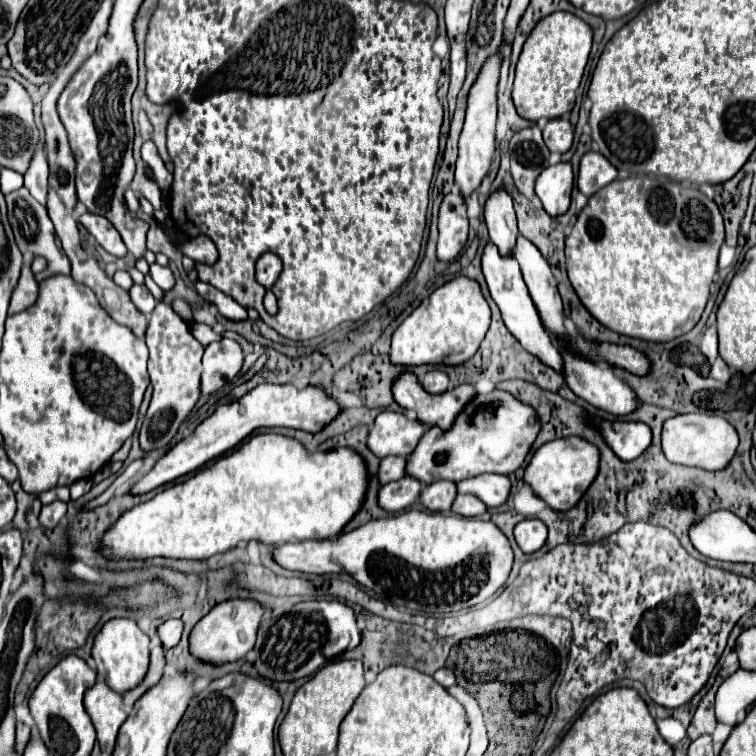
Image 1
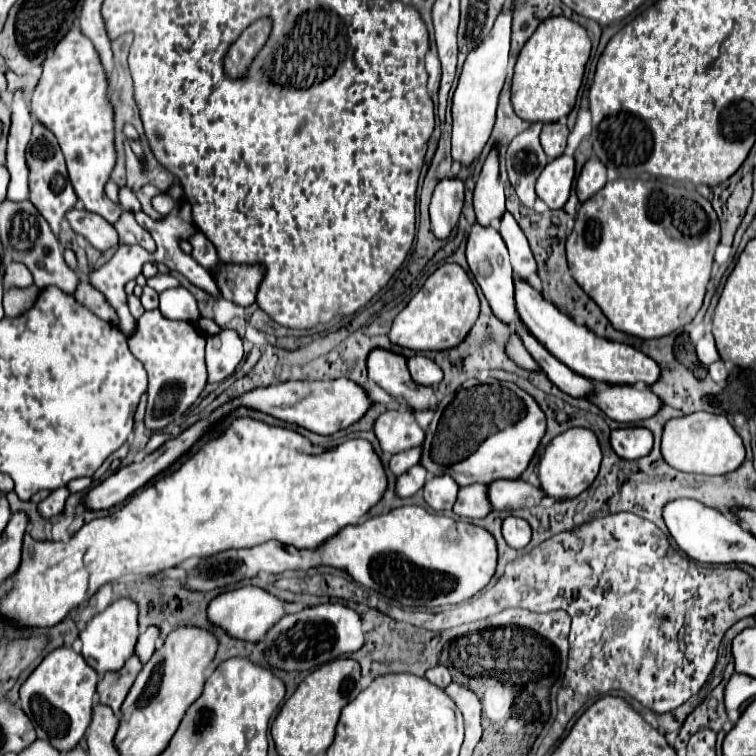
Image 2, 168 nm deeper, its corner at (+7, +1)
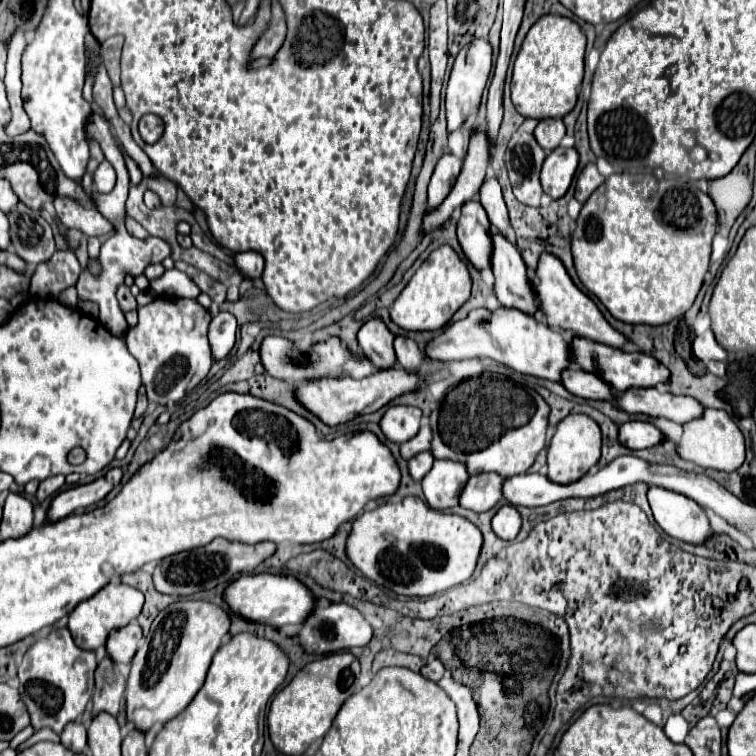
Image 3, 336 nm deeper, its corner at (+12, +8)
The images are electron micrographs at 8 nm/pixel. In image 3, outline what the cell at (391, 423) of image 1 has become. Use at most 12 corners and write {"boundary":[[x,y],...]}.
{"boundary":[[392,405],[380,421],[388,441],[404,443],[418,433],[422,411]]}

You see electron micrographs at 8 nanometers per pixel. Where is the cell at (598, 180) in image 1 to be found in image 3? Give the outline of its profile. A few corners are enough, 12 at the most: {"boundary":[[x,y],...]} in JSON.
{"boundary":[[596,163],[580,171],[576,179],[576,197],[580,203],[602,185],[604,177]]}

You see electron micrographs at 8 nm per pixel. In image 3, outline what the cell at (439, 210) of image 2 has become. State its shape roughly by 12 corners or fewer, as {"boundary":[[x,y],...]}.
{"boundary":[[444,155],[428,185],[430,209],[452,191],[462,159]]}

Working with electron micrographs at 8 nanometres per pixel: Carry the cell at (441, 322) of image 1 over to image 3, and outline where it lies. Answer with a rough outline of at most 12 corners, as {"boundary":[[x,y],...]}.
{"boundary":[[430,253],[390,307],[406,331],[438,331],[470,299],[466,263]]}

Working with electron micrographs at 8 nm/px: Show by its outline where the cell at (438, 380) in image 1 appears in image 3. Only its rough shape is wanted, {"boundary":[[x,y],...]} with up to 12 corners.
{"boundary":[[396,337],[398,363],[406,371],[420,371],[424,357],[408,337]]}

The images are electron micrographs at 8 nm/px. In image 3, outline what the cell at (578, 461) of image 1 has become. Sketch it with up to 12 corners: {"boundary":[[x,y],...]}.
{"boundary":[[568,415],[548,447],[548,479],[574,483],[600,459],[600,427]]}

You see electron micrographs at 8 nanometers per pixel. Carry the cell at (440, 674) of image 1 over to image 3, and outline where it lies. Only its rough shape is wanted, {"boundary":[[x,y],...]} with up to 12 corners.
{"boundary":[[430,659],[420,673],[432,681],[440,681],[444,665],[440,659]]}

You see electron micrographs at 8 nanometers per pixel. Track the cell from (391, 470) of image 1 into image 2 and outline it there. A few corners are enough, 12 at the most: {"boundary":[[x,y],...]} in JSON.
{"boundary":[[421,446],[391,458],[393,474],[399,476],[421,460]]}

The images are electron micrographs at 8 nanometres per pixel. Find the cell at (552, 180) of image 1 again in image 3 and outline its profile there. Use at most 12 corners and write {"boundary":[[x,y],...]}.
{"boundary":[[556,147],[542,165],[544,193],[560,199],[576,173],[576,149]]}

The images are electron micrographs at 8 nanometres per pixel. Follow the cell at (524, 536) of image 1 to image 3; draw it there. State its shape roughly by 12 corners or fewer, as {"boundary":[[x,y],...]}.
{"boundary":[[512,505],[492,517],[492,531],[506,541],[516,539],[520,513]]}

